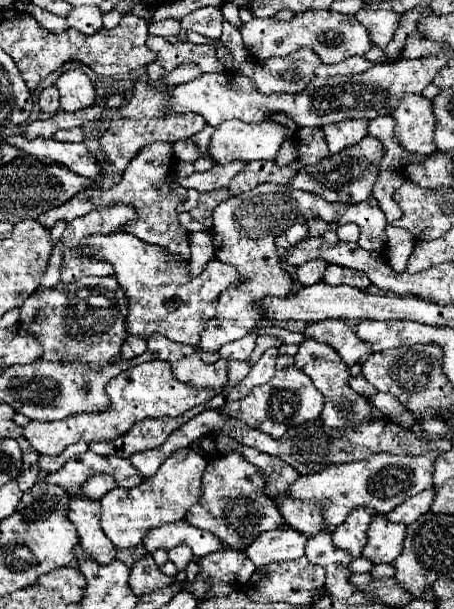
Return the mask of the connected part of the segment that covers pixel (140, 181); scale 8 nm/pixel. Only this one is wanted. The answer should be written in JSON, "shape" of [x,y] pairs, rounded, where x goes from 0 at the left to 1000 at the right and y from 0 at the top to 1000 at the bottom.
{"shape":[[[339,233],[322,243],[313,243],[313,250],[304,250],[295,256],[295,263],[273,281],[267,297],[244,310],[187,310],[134,338],[110,343],[110,348],[93,350],[84,361],[93,368],[101,368],[106,374],[115,374],[123,361],[159,365],[165,358],[185,355],[214,340],[238,338],[238,335],[291,335],[302,343],[304,365],[291,365],[291,368],[273,371],[269,378],[286,381],[330,401],[352,401],[374,414],[401,417],[414,427],[419,424],[414,381],[396,371],[392,348],[388,348],[388,338],[396,332],[405,332],[405,325],[410,325],[410,312],[401,305],[374,299],[374,282],[383,282],[388,273],[392,273],[392,263],[383,256],[379,236]]]}

